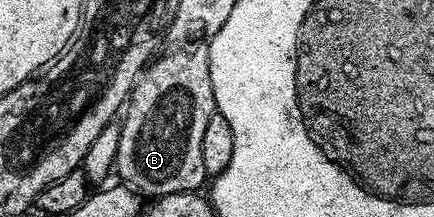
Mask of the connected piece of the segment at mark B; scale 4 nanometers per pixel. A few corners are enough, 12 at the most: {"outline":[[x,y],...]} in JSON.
{"outline":[[207,44],[156,55],[114,171],[147,198],[202,189],[217,109]]}

